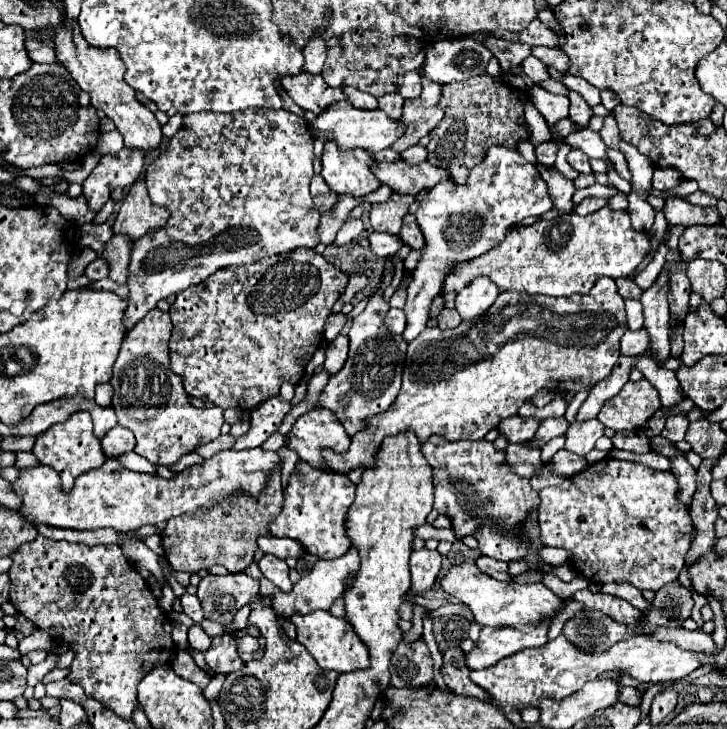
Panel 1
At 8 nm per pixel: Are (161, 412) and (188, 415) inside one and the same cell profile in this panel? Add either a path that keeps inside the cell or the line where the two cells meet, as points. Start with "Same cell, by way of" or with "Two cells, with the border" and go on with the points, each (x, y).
Same cell, by way of (175, 412)

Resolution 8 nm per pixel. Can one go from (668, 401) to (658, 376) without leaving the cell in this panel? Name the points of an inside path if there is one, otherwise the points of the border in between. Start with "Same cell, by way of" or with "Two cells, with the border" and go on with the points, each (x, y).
Same cell, by way of (669, 389)

